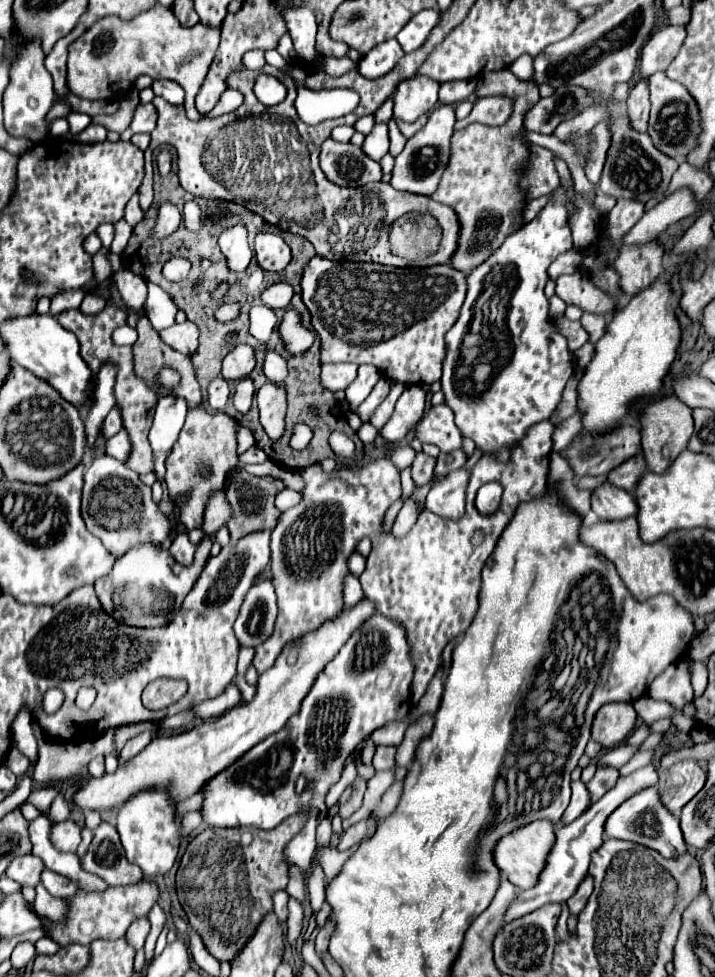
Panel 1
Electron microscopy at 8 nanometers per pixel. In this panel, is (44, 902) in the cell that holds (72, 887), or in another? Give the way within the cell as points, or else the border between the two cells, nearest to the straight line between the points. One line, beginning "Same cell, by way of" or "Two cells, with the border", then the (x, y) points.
Two cells, with the border (40, 882), (42, 883), (42, 886), (45, 887), (45, 889), (49, 891), (51, 895), (53, 895), (53, 897), (68, 900)

